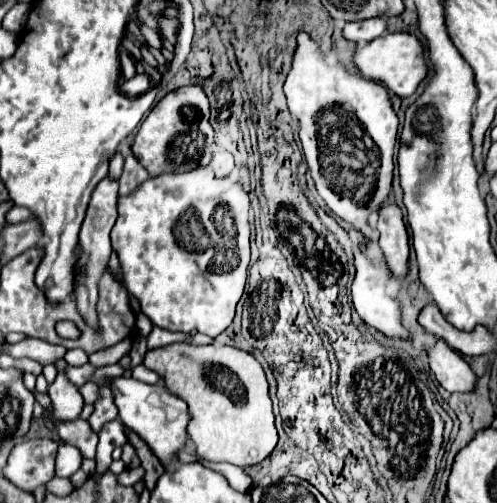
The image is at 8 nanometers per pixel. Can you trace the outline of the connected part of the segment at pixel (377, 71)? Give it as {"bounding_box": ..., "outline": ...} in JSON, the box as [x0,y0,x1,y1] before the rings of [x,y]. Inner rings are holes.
{"bounding_box":[355,33,429,97],"outline":[[[385,33],[385,37],[373,39],[369,45],[357,49],[355,65],[363,73],[363,77],[383,83],[399,97],[411,97],[421,81],[429,75],[429,67],[423,55],[423,43],[413,33]]]}

